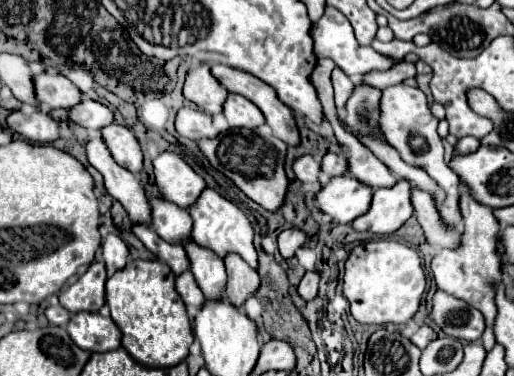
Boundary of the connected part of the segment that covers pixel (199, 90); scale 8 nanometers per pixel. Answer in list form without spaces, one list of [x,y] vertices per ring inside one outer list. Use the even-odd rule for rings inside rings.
[[[200,65],[196,71],[188,73],[184,85],[184,97],[196,103],[202,111],[216,115],[222,113],[222,105],[226,101],[228,91],[216,83],[208,65]]]

